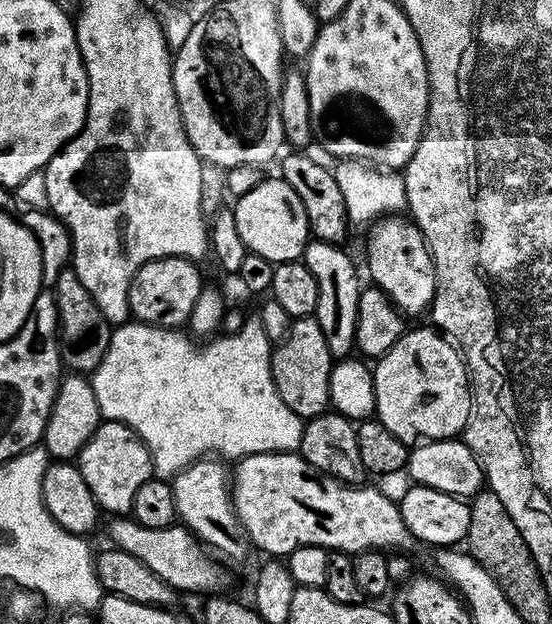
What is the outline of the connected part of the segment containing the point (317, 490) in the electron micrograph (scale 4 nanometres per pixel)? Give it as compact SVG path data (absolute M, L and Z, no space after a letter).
M277 452L274 454L247 454L245 458L239 459L235 463L236 471L233 469L230 474L230 489L232 491L232 507L236 510L236 515L240 525L244 527L244 533L248 535L248 541L253 547L265 550L268 556L287 556L294 553L298 548L303 546L322 546L325 550L344 551L349 556L363 554L365 550L374 550L377 552L392 552L395 546L404 546L410 542L410 535L406 524L400 515L400 507L395 501L392 502L380 490L375 490L369 484L347 485L332 475L318 467L312 467L307 460L302 458L296 452Z

